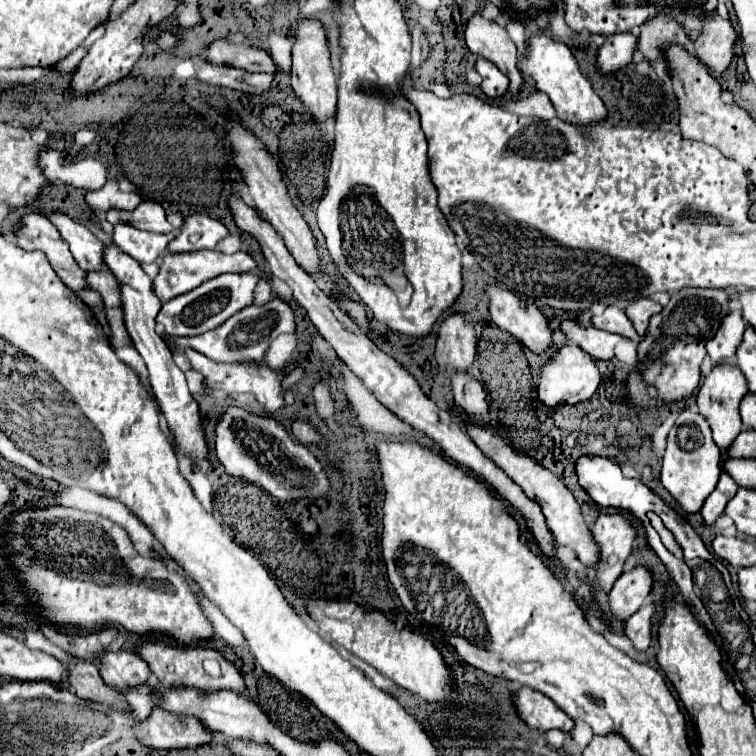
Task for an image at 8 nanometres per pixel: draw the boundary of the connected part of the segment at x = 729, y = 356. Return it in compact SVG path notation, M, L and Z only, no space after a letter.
M731 310L719 324L715 336L707 342L707 354L711 356L713 364L733 362L735 350L741 344L745 330L745 322L739 310Z

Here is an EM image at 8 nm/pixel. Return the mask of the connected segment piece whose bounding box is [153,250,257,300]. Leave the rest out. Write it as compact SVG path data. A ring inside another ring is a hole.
M197 250L197 252L189 252L189 254L165 252L163 264L161 264L161 272L153 280L153 290L157 292L159 298L171 300L171 298L175 298L179 294L185 294L185 292L197 288L201 282L205 282L209 278L215 278L217 274L251 272L255 266L257 266L255 258L249 252L245 252L245 250L239 250L235 254L223 254L219 250Z

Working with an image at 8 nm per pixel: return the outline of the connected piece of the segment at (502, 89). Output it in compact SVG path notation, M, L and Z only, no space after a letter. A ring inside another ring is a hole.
M479 58L477 64L475 64L477 72L481 74L483 82L481 82L481 90L489 96L489 98L499 98L507 92L509 88L509 78L489 60L485 58Z

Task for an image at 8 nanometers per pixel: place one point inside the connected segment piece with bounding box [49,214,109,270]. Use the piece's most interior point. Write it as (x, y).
(88, 250)

